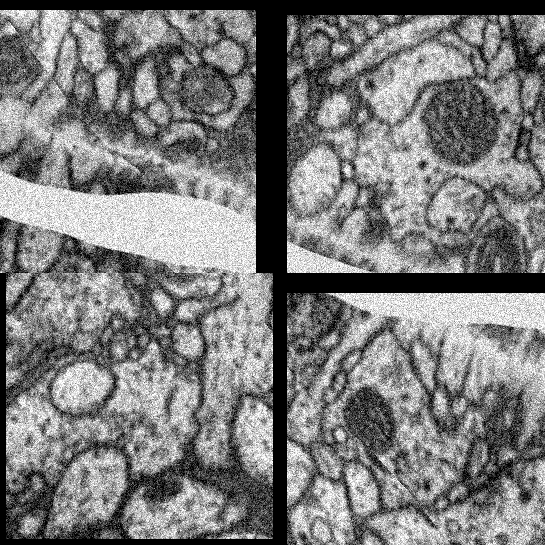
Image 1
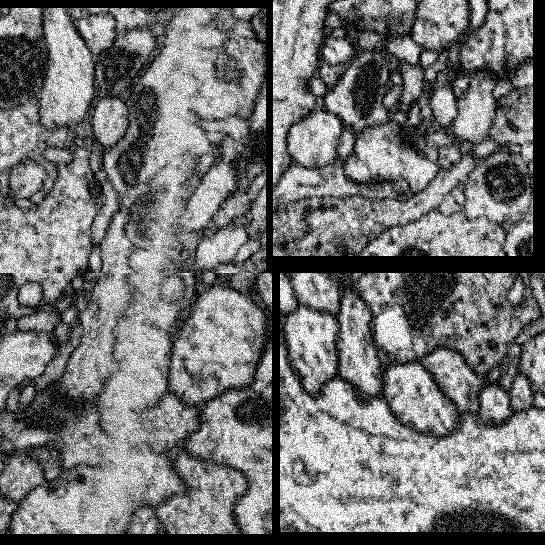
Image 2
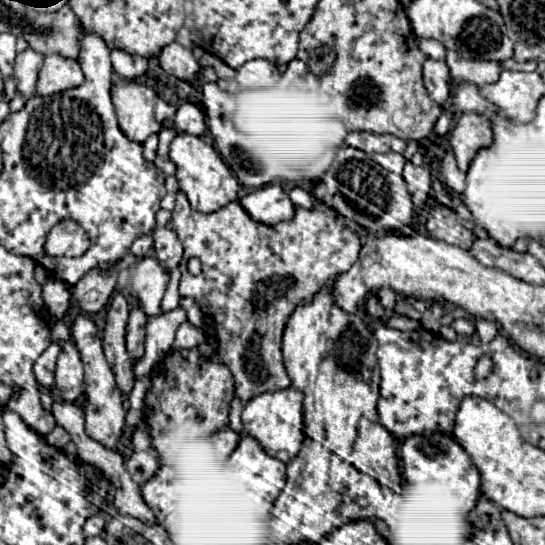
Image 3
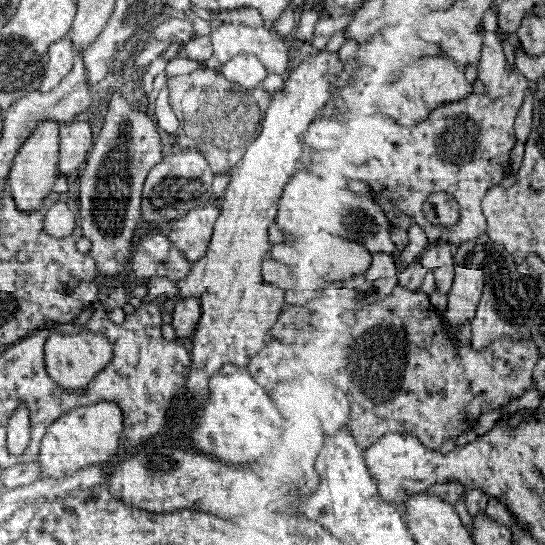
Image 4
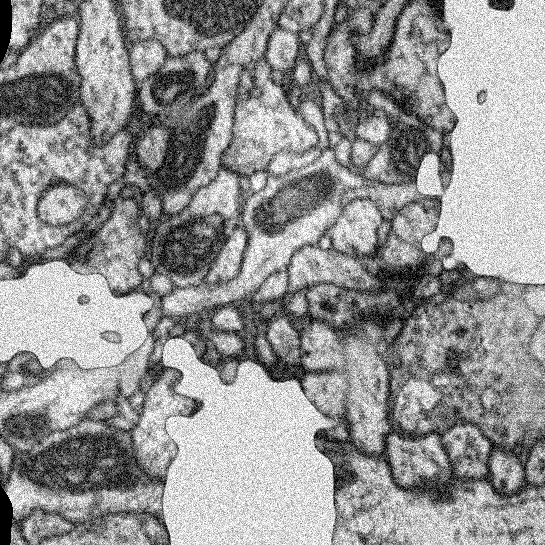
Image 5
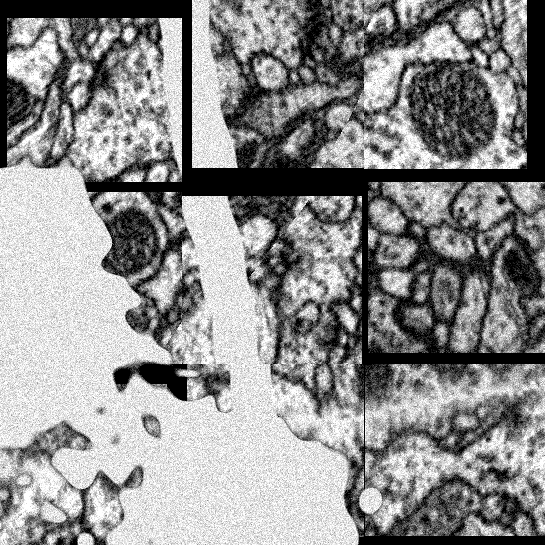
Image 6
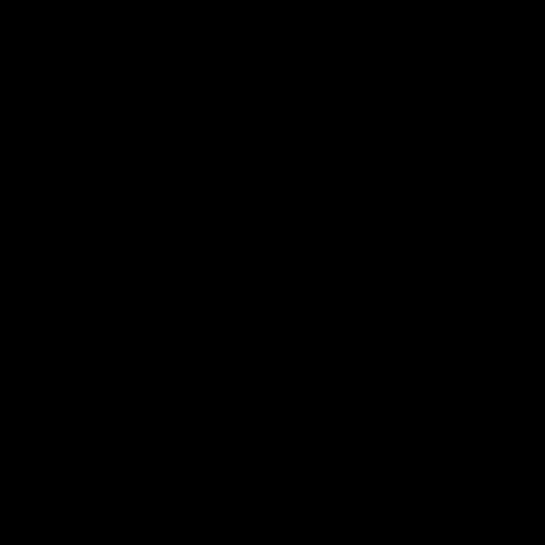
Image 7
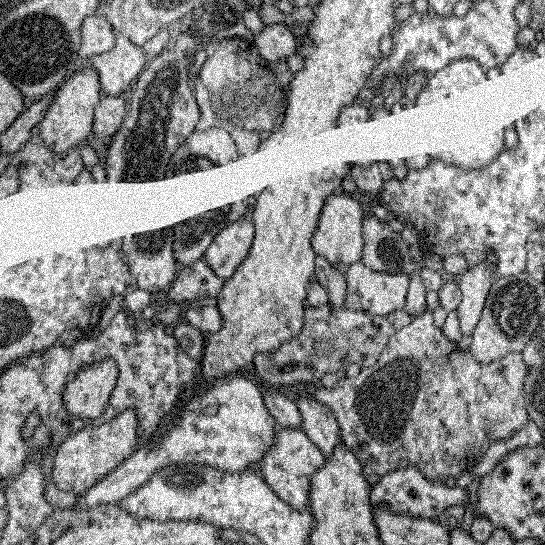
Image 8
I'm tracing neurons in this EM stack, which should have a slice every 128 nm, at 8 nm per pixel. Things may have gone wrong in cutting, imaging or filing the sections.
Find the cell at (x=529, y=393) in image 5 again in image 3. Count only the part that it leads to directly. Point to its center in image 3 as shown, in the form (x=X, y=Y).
(x=189, y=397)

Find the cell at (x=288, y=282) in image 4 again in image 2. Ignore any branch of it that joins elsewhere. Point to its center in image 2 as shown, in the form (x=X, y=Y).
(x=299, y=183)

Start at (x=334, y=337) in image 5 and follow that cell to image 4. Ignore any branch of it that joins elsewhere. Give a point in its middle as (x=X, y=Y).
(x=332, y=406)

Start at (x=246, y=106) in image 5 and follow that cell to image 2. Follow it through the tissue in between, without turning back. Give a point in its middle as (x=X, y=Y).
(x=220, y=100)

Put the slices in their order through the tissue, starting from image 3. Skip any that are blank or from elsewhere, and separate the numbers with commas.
3, 6, 1, 4, 8, 2, 5

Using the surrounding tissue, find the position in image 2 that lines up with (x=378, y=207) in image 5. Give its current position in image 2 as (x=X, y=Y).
(x=336, y=128)

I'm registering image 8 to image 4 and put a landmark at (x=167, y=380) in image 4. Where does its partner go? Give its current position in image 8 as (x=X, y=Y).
(x=174, y=392)

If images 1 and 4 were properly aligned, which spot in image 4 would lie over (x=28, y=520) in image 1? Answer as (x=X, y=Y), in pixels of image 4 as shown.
(x=11, y=468)

